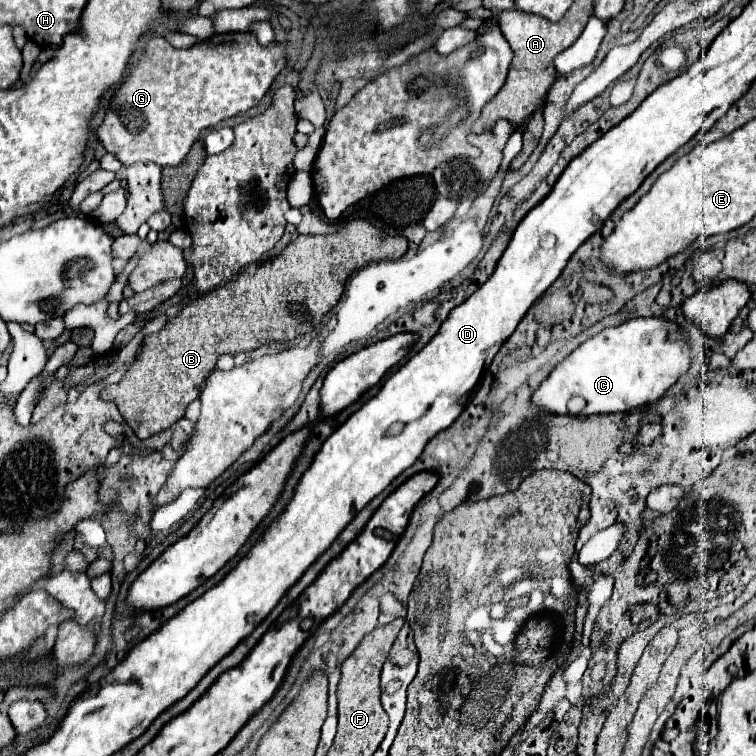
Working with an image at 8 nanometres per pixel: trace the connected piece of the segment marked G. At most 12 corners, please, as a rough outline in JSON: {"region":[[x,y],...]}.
{"region":[[157,36],[97,136],[123,166],[179,166],[257,106],[285,48]]}

